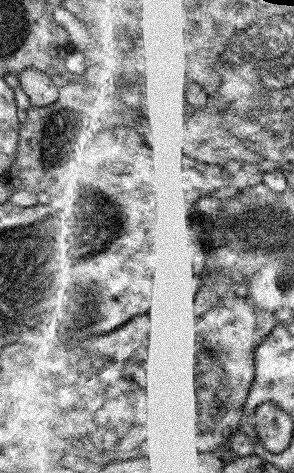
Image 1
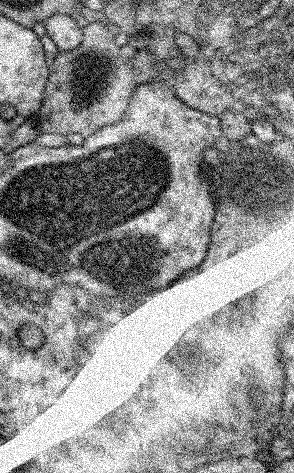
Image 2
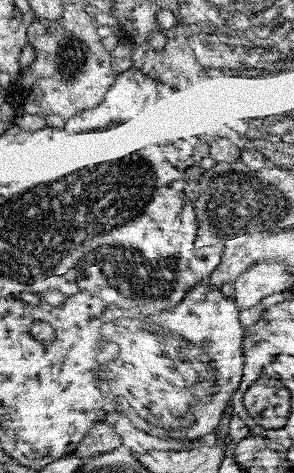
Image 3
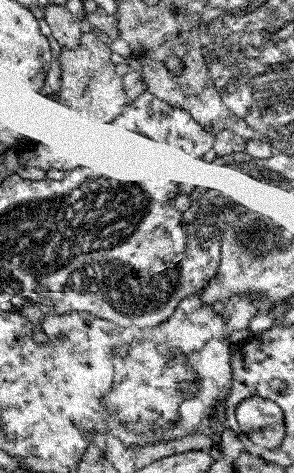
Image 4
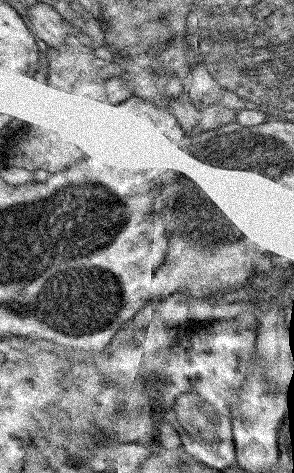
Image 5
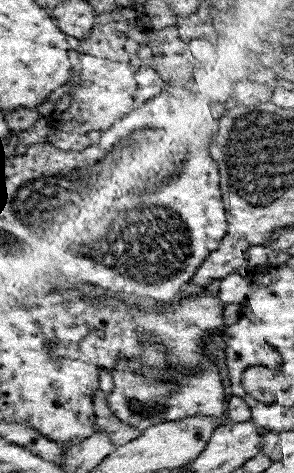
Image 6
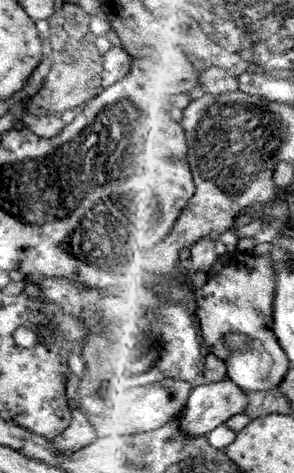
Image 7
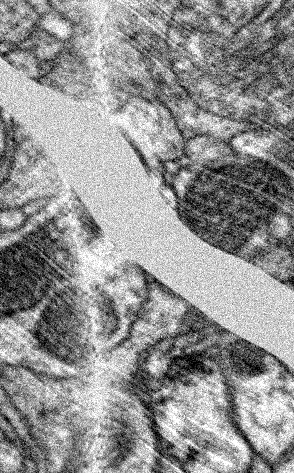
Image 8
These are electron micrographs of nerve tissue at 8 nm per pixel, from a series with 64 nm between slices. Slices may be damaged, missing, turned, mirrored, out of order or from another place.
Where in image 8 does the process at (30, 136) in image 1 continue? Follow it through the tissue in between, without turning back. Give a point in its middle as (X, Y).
(35, 162)

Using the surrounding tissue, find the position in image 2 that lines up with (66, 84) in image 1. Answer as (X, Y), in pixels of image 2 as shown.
(90, 25)

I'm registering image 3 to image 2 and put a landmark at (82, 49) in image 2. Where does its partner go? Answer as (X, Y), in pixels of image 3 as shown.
(64, 25)

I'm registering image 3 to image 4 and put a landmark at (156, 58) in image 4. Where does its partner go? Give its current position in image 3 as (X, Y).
(138, 33)

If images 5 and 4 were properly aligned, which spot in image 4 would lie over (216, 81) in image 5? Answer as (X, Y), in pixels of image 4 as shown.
(226, 106)

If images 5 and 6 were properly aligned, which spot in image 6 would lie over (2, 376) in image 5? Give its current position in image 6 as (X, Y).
(74, 328)

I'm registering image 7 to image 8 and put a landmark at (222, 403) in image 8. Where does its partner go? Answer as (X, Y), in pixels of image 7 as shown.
(260, 304)

